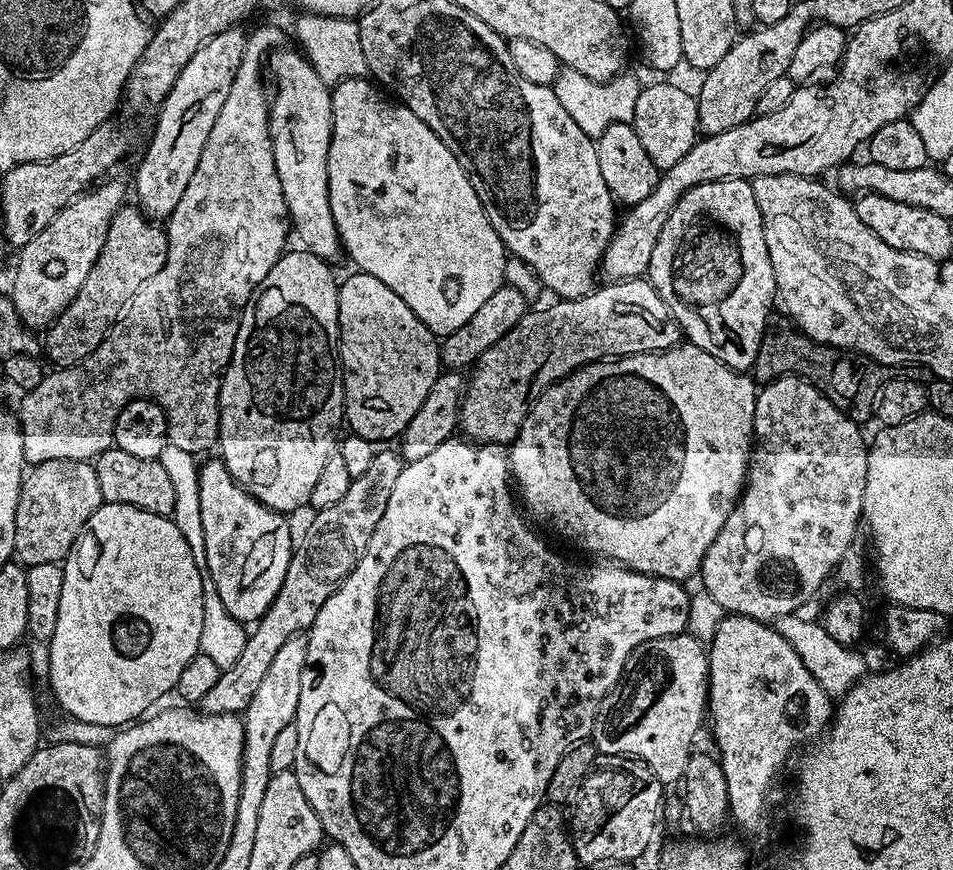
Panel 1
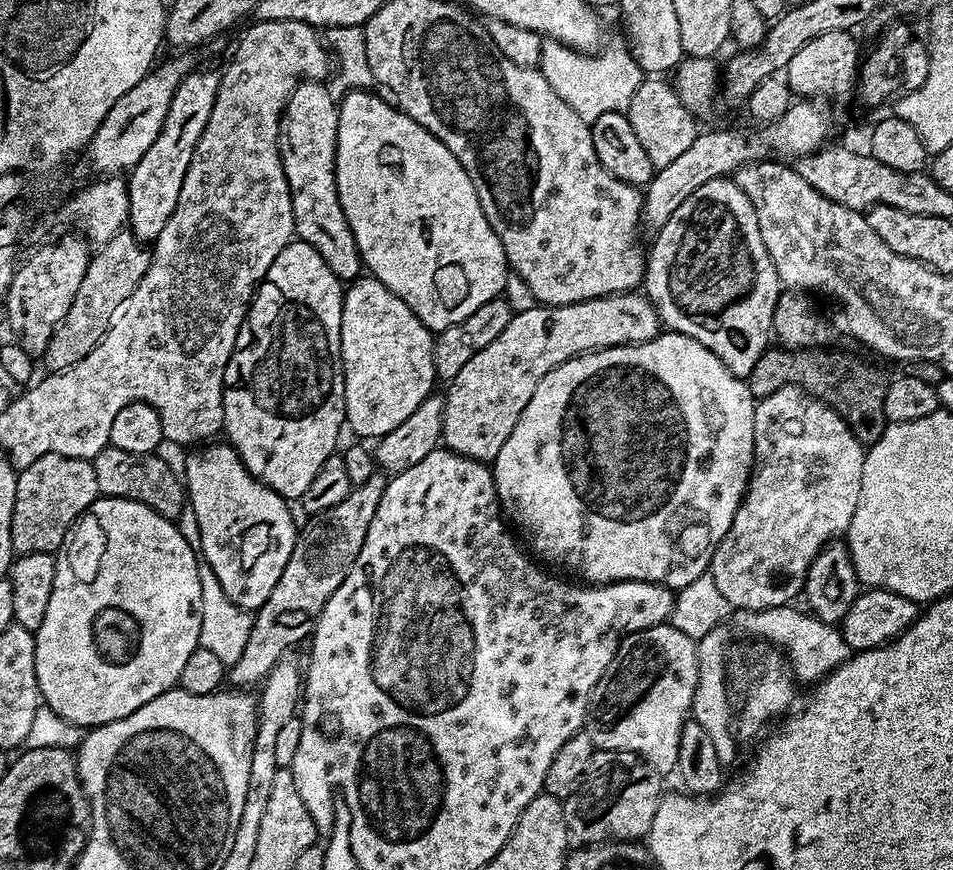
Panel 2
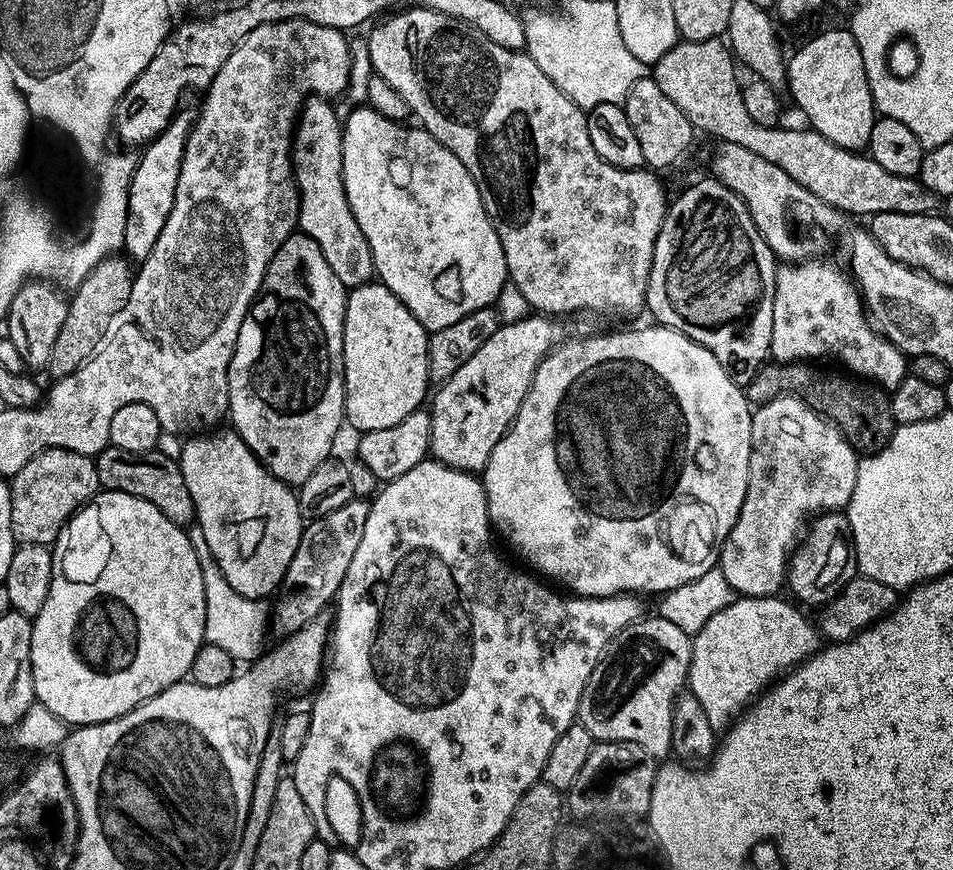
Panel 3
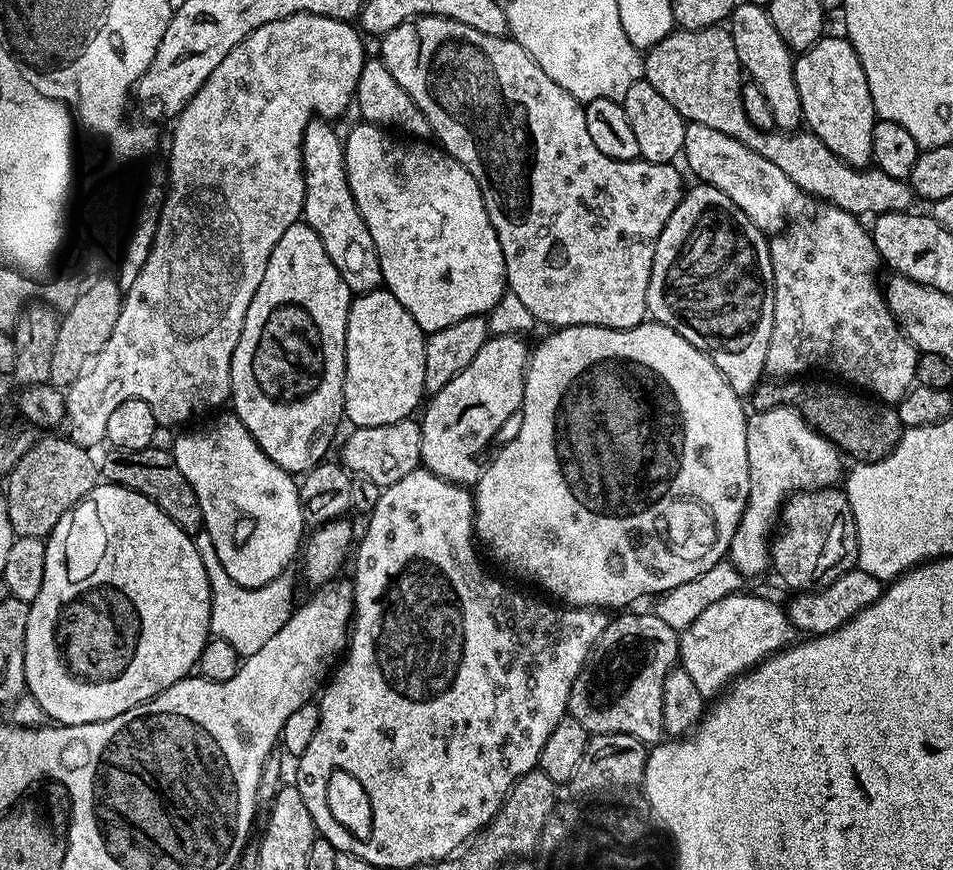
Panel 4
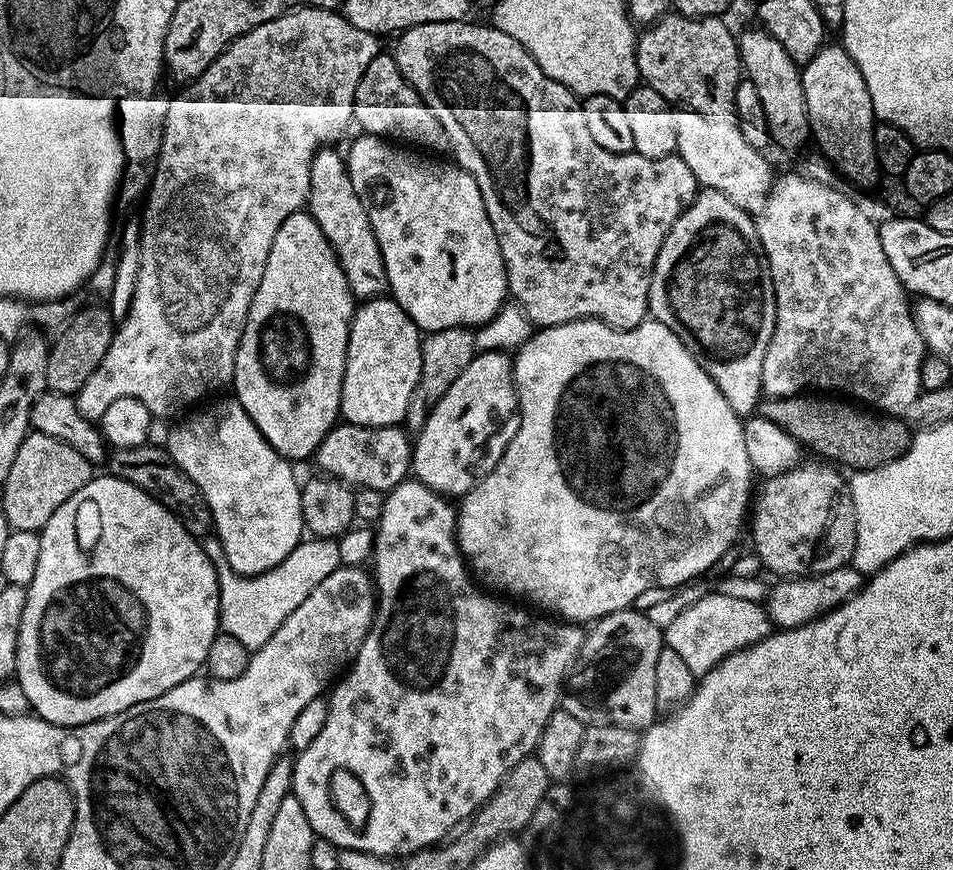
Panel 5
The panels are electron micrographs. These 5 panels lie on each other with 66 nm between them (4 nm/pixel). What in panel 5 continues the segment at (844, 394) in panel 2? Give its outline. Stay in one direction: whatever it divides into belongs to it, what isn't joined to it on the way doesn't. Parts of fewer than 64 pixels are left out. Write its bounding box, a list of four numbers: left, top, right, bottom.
[774,398,914,473]

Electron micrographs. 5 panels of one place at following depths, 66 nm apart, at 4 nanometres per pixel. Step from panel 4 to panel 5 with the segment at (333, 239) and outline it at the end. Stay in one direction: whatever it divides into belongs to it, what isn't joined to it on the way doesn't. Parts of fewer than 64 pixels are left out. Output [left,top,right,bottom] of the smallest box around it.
[312,162,394,302]

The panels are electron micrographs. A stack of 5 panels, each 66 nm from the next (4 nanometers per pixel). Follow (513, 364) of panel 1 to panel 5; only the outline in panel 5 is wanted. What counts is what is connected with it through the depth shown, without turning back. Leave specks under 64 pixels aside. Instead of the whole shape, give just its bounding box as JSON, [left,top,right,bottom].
[411,358,515,498]

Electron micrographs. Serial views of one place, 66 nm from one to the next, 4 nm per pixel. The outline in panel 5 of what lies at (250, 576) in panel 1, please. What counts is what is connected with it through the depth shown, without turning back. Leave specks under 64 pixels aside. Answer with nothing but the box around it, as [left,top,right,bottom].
[163,390,305,576]

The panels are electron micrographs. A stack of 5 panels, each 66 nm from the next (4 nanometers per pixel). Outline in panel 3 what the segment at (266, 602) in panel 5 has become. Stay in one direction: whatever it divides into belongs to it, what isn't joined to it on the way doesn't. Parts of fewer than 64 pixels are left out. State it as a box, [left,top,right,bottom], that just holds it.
[187,527,270,662]

